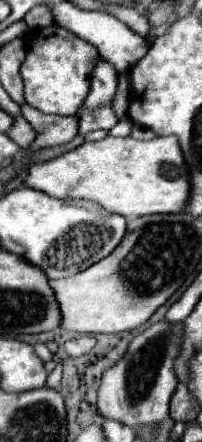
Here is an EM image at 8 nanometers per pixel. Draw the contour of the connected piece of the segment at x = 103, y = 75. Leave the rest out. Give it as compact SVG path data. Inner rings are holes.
M98 59L94 75L92 75L92 89L90 89L84 105L78 109L76 117L80 117L84 111L108 105L116 93L116 85L118 85L118 75L116 75L114 67L110 67L110 63L104 63L102 59Z

